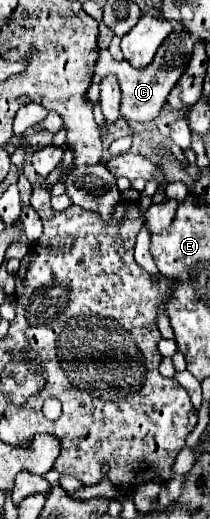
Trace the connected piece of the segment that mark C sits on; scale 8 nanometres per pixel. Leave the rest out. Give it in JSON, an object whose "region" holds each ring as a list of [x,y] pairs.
{"region":[[[173,31],[167,35],[167,39],[157,49],[157,55],[145,71],[137,71],[135,67],[129,67],[129,63],[121,63],[121,77],[123,77],[123,103],[121,103],[121,115],[129,121],[151,121],[159,115],[163,103],[167,101],[169,91],[173,89],[173,83],[181,77],[181,71],[185,71],[185,63],[189,63],[189,55],[193,51],[193,37],[187,31]]]}

